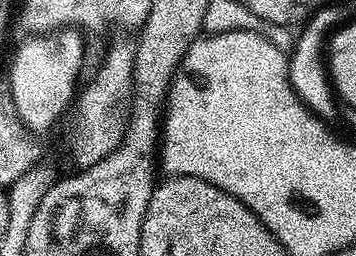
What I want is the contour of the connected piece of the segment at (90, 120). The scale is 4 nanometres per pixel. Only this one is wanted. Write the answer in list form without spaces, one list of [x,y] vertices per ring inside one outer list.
[[[118,39],[106,51],[102,68],[94,75],[94,80],[81,88],[76,99],[78,124],[74,127],[74,167],[85,169],[96,165],[108,153],[112,153],[121,143],[124,128],[128,122],[128,108],[132,103],[134,86],[135,44],[126,39]]]

